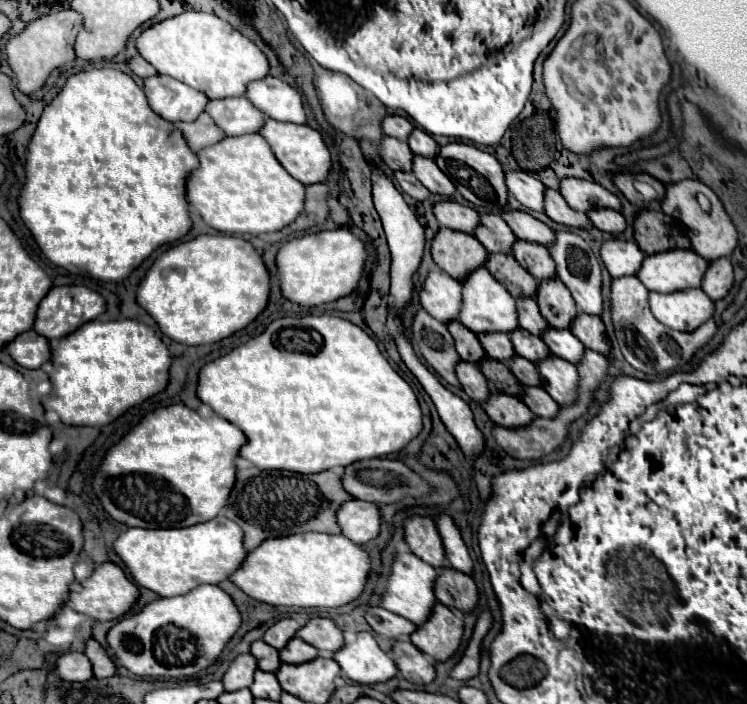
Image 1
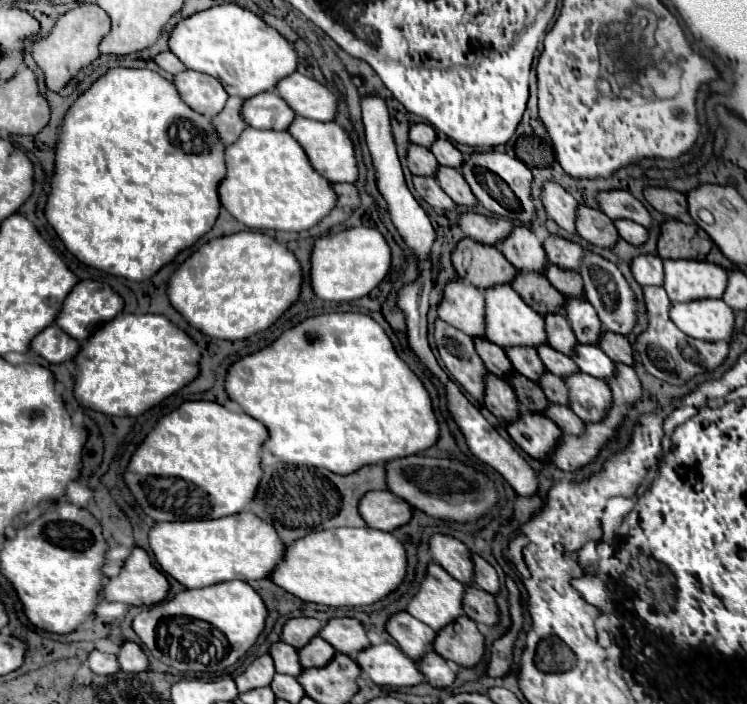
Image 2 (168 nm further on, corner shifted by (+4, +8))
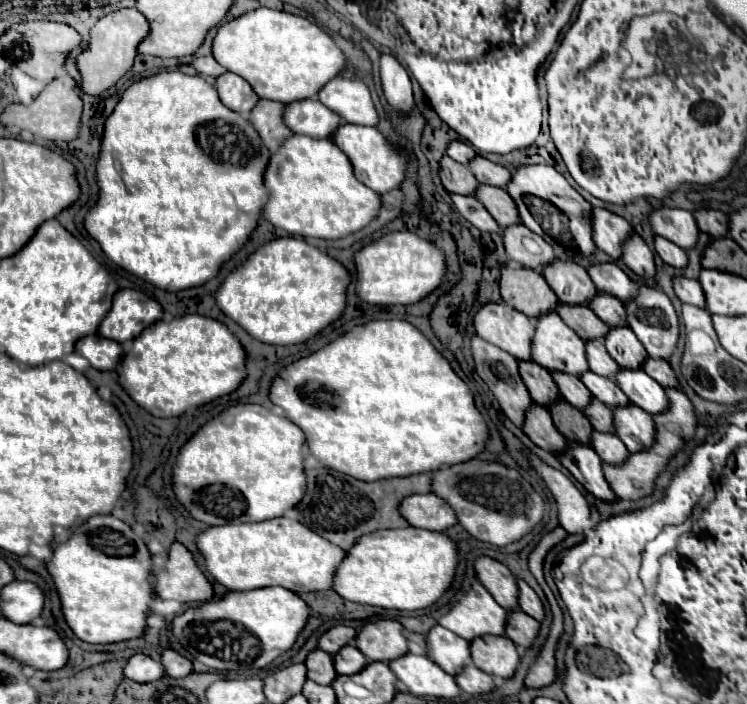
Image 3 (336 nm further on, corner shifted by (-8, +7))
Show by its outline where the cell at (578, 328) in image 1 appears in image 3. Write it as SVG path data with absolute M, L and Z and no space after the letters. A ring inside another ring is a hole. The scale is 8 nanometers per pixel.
M648 356L648 358L642 362L642 370L644 370L650 378L654 378L658 384L662 384L662 386L680 388L680 386L678 386L678 380L676 380L676 376L674 376L674 372L672 372L672 368L670 368L668 362L662 360L662 358L652 358L652 356Z

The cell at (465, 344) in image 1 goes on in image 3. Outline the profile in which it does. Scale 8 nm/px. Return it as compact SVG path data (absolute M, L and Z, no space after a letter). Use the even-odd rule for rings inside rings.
M518 360L518 366L520 366L520 376L524 378L528 392L532 394L532 400L536 400L542 406L548 406L560 398L560 392L548 370L530 360Z

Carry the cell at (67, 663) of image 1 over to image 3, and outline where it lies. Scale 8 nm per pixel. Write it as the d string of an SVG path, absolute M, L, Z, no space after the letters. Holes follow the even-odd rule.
M136 652L124 662L124 676L134 682L152 682L164 676L164 668L154 658Z

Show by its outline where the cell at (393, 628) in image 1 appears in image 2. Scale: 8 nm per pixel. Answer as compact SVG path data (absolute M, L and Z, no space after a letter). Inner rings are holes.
M396 613L386 625L388 633L398 641L400 649L412 659L420 661L428 651L432 651L436 631L414 619L410 613Z

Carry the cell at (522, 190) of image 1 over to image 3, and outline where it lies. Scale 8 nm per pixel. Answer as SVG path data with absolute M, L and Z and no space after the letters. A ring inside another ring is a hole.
M592 208L592 238L600 250L604 250L614 260L620 258L620 244L628 238L632 226L604 208Z

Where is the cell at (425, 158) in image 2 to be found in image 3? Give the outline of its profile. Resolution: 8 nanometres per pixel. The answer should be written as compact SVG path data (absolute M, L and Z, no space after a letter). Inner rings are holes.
M442 156L438 176L448 192L470 196L470 194L474 194L474 190L478 186L478 180L474 178L474 174L470 174L470 170L466 166L460 166L460 162L454 162L448 156Z

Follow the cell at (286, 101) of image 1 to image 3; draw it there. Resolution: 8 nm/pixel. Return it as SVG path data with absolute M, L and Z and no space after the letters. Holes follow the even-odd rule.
M332 78L332 82L320 88L318 100L330 110L336 110L344 122L362 126L374 126L378 122L370 90L358 80Z

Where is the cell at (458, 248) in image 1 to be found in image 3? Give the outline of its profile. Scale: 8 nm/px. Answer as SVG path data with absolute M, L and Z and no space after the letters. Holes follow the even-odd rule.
M516 266L516 272L500 272L500 296L518 312L536 318L556 308L558 298L536 270Z

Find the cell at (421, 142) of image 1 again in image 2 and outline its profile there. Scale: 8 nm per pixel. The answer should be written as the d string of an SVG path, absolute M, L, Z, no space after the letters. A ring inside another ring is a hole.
M440 137L440 141L436 141L436 145L432 145L432 153L436 153L436 159L444 167L452 167L452 169L460 169L466 161L464 155L444 137Z

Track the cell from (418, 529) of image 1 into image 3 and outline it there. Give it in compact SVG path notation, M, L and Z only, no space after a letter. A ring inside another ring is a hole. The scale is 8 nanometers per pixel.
M478 556L474 560L474 572L476 572L480 584L492 594L492 598L502 608L506 608L506 610L518 608L518 604L516 604L516 596L518 596L516 580L504 564L500 564L498 560L494 560L490 556Z

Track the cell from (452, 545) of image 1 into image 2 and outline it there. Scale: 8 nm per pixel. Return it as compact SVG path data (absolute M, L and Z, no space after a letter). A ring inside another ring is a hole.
M474 555L472 559L474 559L474 573L476 573L474 583L492 595L498 595L500 593L500 579L498 579L496 569L478 555Z

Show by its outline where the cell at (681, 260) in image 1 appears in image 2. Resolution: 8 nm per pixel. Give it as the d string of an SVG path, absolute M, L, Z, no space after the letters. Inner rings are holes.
M664 261L664 289L672 301L722 299L728 285L728 271L704 261Z

